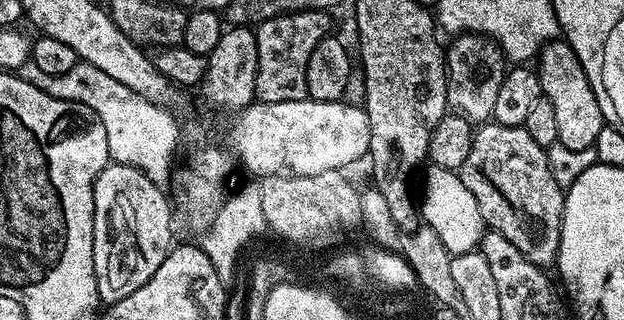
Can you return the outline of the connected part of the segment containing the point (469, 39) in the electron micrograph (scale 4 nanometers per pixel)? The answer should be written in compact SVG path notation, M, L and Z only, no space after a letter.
M459 33L445 51L447 64L447 101L458 114L472 121L487 121L492 118L491 110L497 105L497 89L505 74L505 56L499 44L486 35Z

